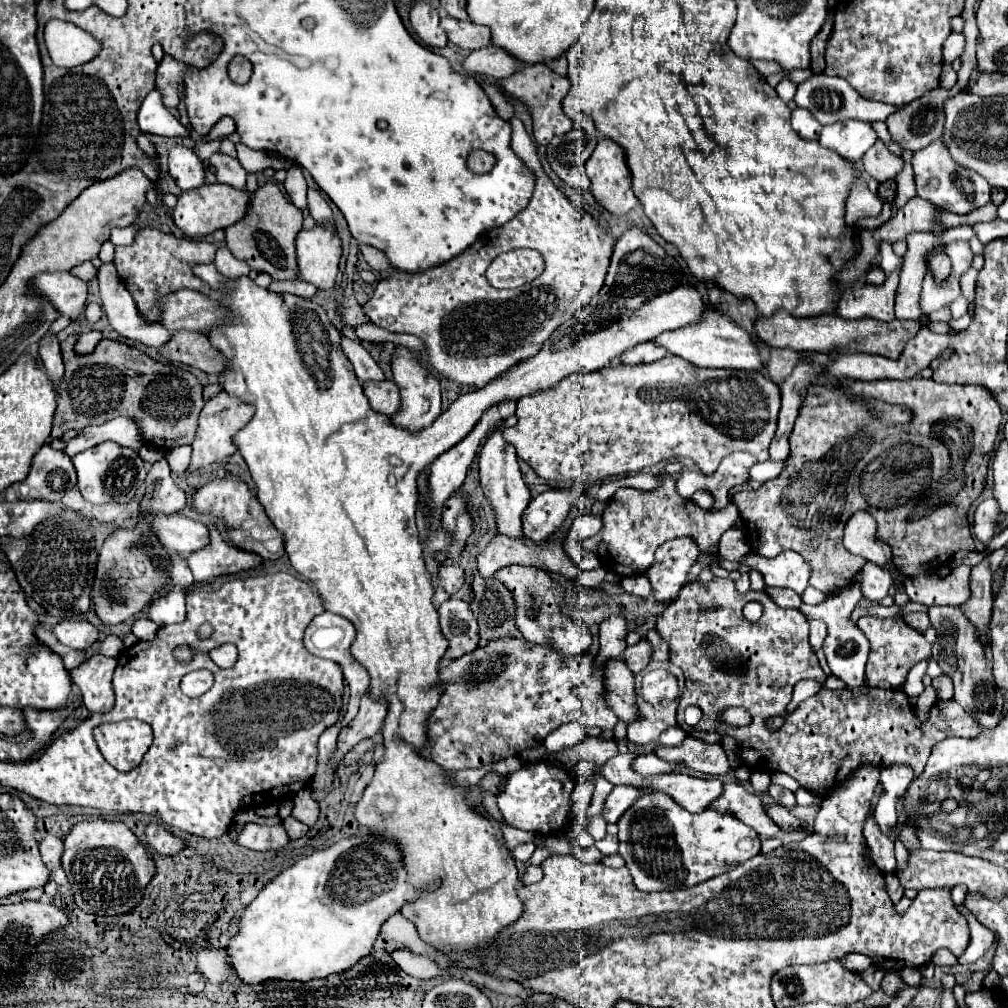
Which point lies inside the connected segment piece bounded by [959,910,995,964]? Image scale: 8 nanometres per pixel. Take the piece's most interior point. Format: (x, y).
(982, 938)

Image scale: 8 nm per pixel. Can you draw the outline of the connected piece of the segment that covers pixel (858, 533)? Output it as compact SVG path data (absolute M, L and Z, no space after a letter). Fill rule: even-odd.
M857 512L851 516L851 520L845 526L845 538L843 544L851 554L863 556L865 560L881 566L881 568L889 568L891 576L893 576L893 586L897 590L903 588L903 584L899 582L899 572L893 564L893 558L889 556L889 546L885 546L885 542L879 542L875 536L875 524L873 518L867 512Z

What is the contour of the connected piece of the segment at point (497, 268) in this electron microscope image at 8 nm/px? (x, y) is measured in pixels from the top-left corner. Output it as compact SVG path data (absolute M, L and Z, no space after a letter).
M515 248L499 254L487 268L487 280L495 288L517 288L535 280L545 268L545 260L537 250Z

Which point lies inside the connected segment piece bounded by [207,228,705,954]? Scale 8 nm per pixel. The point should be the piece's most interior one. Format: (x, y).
(334, 476)

